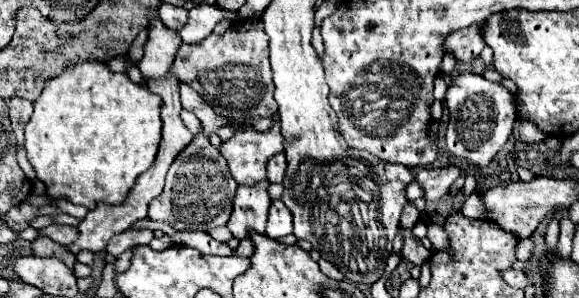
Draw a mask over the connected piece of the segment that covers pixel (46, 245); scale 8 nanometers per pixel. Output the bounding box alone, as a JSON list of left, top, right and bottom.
[32,235,76,267]

